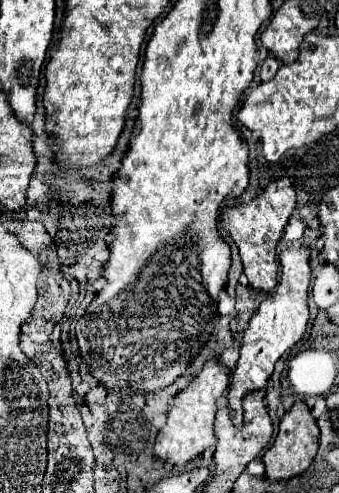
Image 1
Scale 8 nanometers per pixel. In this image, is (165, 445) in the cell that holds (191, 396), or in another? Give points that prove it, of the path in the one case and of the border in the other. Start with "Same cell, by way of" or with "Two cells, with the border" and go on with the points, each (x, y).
Same cell, by way of (188, 427)

